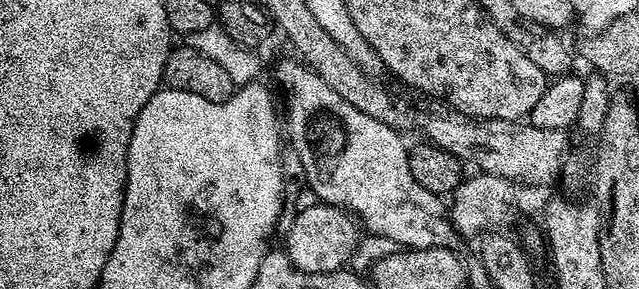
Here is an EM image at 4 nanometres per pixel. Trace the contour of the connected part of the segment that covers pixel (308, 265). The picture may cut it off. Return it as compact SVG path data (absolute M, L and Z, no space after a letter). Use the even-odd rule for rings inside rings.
M314 203L307 205L291 221L291 230L287 233L285 252L291 262L301 271L310 273L331 273L334 269L344 268L347 260L355 253L359 245L361 225L352 214L336 205Z

